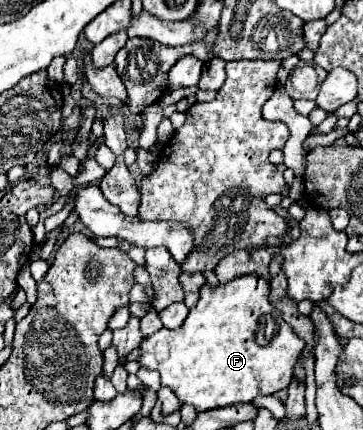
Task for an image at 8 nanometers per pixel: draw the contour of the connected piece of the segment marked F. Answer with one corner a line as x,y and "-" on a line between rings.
257,275
237,277
217,287
203,285
197,307
193,307
179,329
159,329
141,341
139,365
159,371
161,381
181,403
193,405
199,413
235,403
249,403
259,395
273,395
285,389
293,377
293,367
305,349
305,341
285,323
281,313
269,303
269,283

